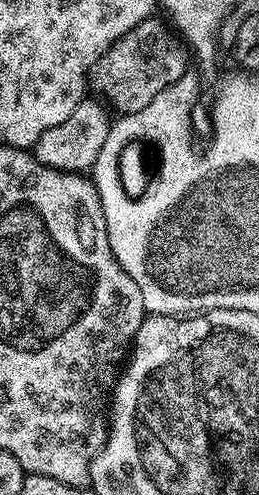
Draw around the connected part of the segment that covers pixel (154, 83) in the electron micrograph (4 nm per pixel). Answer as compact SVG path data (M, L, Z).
M154 16L146 18L136 28L132 28L132 32L116 40L116 44L112 44L108 52L104 52L92 71L93 85L94 82L98 85L99 92L103 94L101 97L111 107L114 105L119 115L140 112L140 108L144 108L156 95L164 92L164 88L176 84L176 80L188 73L189 66L186 65L190 58L186 55L187 43L169 25L166 27L156 19Z

